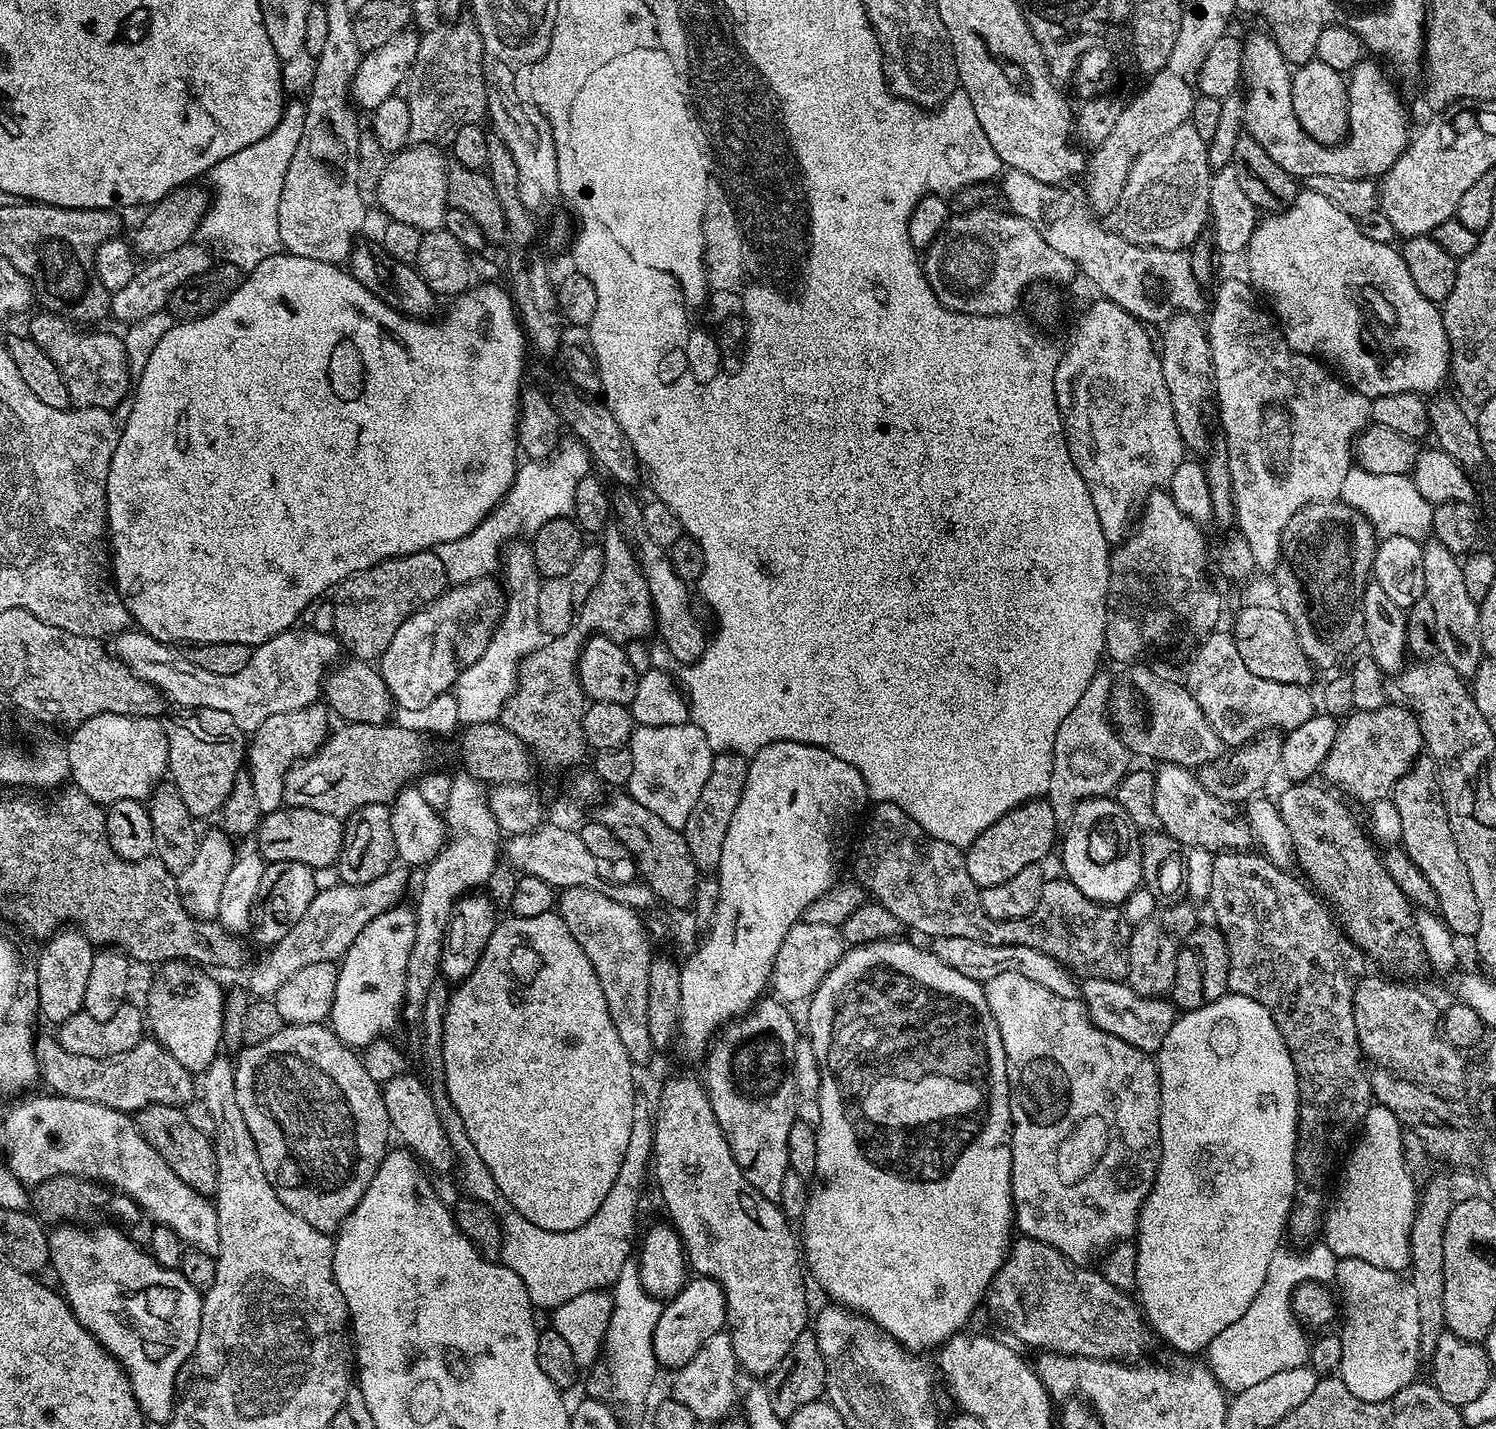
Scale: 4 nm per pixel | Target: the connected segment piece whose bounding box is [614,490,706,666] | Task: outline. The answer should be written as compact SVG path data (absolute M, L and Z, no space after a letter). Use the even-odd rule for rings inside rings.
M620 490L617 496L615 493L614 516L625 524L623 527L627 535L635 541L634 548L638 553L638 563L640 569L644 571L644 577L648 580L648 589L652 595L652 609L656 615L655 631L660 632L659 639L675 663L677 660L680 666L695 664L704 656L706 635L704 636L695 614L692 613L692 596L688 593L689 585L674 570L674 566L668 560L667 551L648 540L648 535L644 533L642 526L642 504L641 501L636 501L636 496L632 492L635 491Z

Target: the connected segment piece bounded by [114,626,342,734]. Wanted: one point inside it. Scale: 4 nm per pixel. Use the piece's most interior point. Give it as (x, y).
(286, 673)

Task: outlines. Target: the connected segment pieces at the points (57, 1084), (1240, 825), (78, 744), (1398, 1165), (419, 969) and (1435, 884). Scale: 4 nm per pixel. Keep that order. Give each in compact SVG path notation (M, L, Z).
M40 1034L36 1037L36 1065L40 1080L49 1093L74 1098L78 1102L98 1102L98 1106L110 1106L119 1112L135 1114L151 1104L178 1108L194 1098L193 1073L153 1038L142 1039L138 1046L117 1056L90 1058L86 1054L62 1050L55 1035Z
M1177 764L1159 765L1158 770L1155 769L1154 790L1152 791L1152 810L1154 820L1163 831L1171 834L1179 844L1191 848L1205 848L1213 854L1218 852L1235 852L1237 850L1248 850L1253 847L1254 837L1247 819L1243 815L1236 816L1238 812L1237 805L1227 804L1218 798L1214 798L1214 794L1210 794L1206 790L1206 786L1202 786L1202 782L1198 782L1195 771L1191 768L1183 768Z
M98 714L83 720L71 729L72 741L66 744L71 783L95 804L107 806L119 800L147 801L153 790L165 779L168 771L168 743L163 723L154 716Z
M1375 1103L1365 1114L1356 1136L1358 1140L1344 1166L1344 1177L1337 1184L1333 1198L1331 1195L1322 1221L1323 1243L1337 1259L1354 1258L1397 1274L1408 1268L1409 1234L1416 1216L1418 1186L1410 1178L1402 1158L1403 1131L1403 1125L1381 1104Z
M459 775L451 777L450 798L448 799L448 805L442 810L447 831L451 835L447 837L444 849L423 869L424 881L420 884L420 897L417 898L416 904L414 903L416 934L414 936L414 947L410 950L410 962L406 968L406 994L404 995L402 1009L402 1016L405 1021L419 1021L423 1017L424 1003L427 995L430 994L430 986L438 979L440 959L444 957L444 940L448 936L450 918L456 908L456 901L469 895L473 890L483 889L487 885L490 874L496 869L498 863L496 854L498 856L502 850L502 831L488 805L488 792L485 785L477 780L475 776Z
M1421 755L1411 770L1402 774L1402 778L1398 778L1398 782L1392 788L1391 800L1402 822L1399 843L1404 853L1414 862L1414 866L1418 866L1426 882L1430 882L1436 895L1439 915L1445 926L1456 938L1475 937L1480 917L1478 898L1474 894L1474 886L1470 883L1466 862L1462 862L1462 854L1458 854L1458 846L1450 830L1444 799L1440 796L1440 783L1436 781L1436 764L1431 756Z

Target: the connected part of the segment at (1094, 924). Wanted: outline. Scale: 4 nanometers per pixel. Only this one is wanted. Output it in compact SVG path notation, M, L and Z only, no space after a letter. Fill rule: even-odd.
M877 803L875 807L872 813L867 813L868 821L864 824L864 833L861 834L860 845L856 848L856 861L852 864L851 875L865 893L875 903L886 906L886 910L890 910L890 914L894 914L894 918L898 918L898 922L902 922L905 929L913 928L914 931L928 936L927 938L974 938L974 942L990 946L1030 946L1030 950L1042 950L1042 954L1048 954L1050 958L1066 966L1081 981L1127 981L1128 943L1132 937L1133 925L1126 922L1119 907L1099 904L1086 898L1086 894L1082 894L1082 890L1078 890L1078 886L1074 886L1066 878L1048 878L1042 886L1038 906L1034 906L1034 910L1026 914L1026 918L990 918L986 910L982 910L980 889L976 887L970 874L966 874L964 852L961 849L926 834L926 830L922 830L922 826L918 826L918 822L914 822L914 818L910 818L910 814L906 814L906 810L896 804Z

